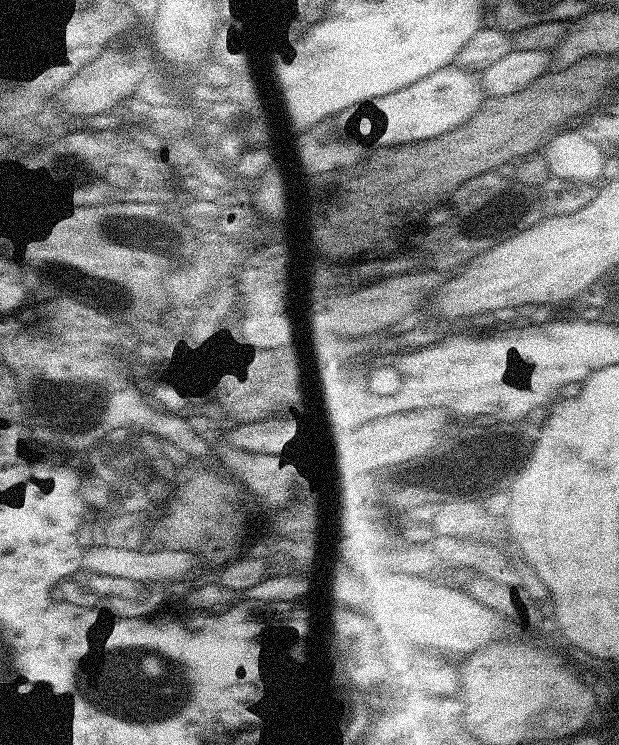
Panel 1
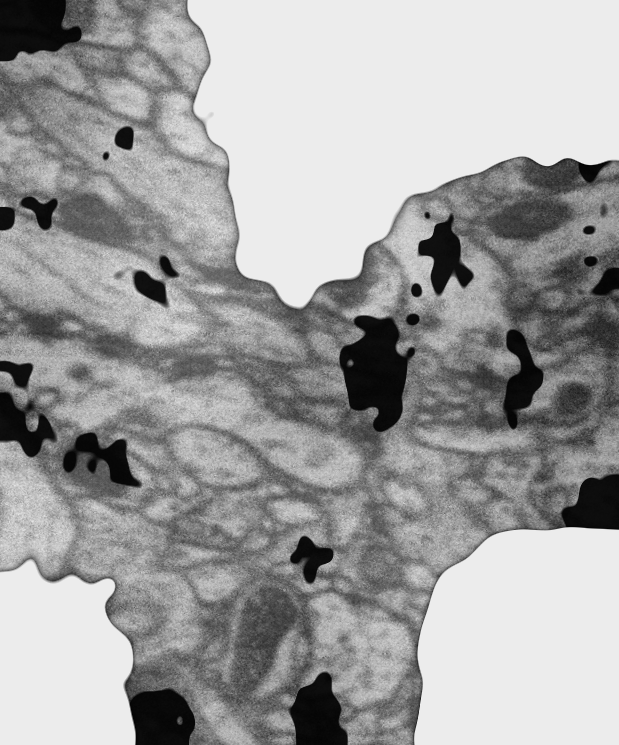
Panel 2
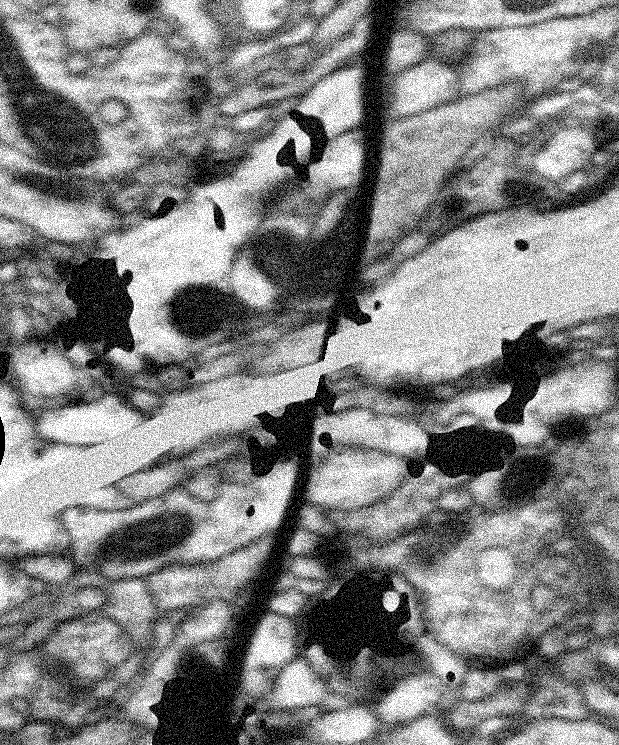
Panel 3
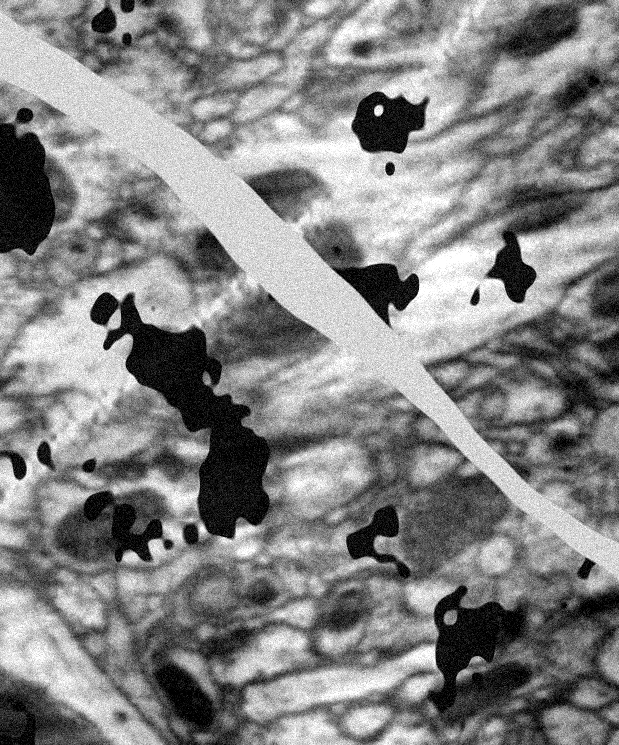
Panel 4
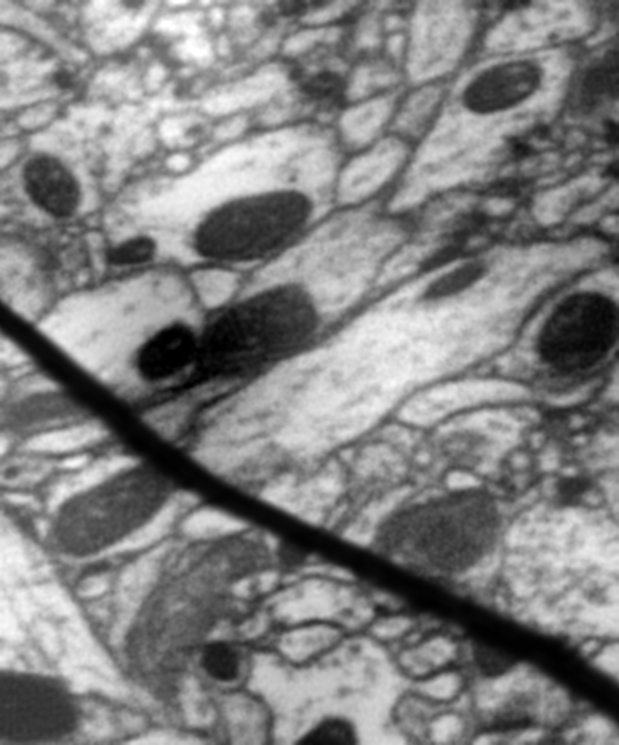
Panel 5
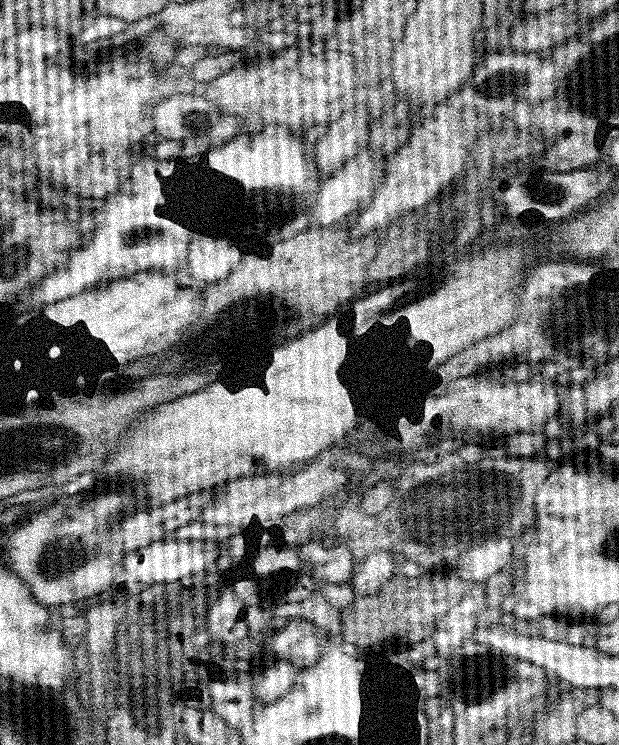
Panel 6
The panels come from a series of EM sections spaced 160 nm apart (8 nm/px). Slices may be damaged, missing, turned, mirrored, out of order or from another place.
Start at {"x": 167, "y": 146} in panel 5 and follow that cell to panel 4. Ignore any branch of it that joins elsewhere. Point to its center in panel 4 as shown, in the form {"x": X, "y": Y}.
{"x": 221, "y": 105}

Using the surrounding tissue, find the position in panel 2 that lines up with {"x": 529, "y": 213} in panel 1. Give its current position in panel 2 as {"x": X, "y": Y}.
{"x": 73, "y": 223}

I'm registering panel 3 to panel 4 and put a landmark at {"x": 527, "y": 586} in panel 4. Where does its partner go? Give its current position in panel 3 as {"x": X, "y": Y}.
{"x": 529, "y": 605}

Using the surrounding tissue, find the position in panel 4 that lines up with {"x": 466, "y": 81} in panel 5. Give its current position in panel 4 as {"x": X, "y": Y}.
{"x": 497, "y": 40}

